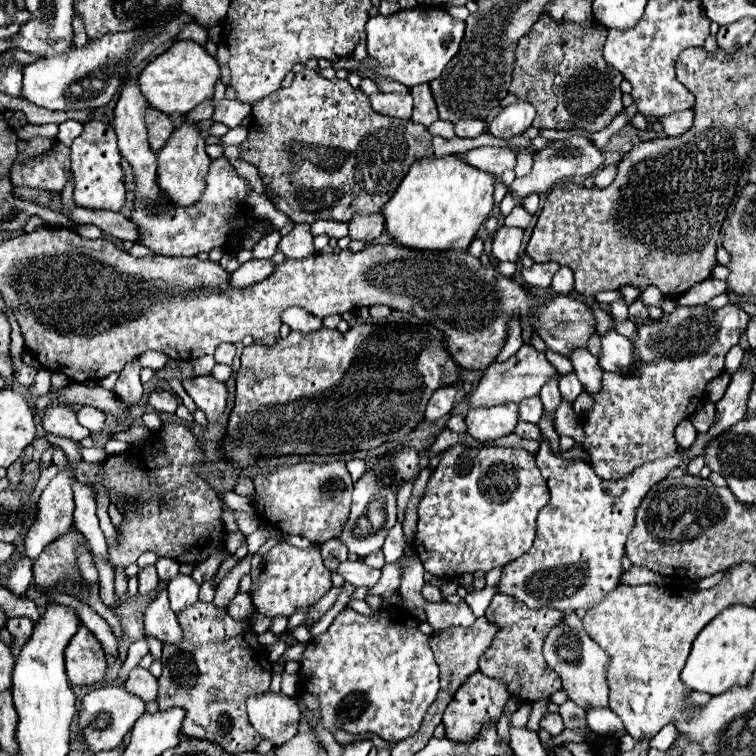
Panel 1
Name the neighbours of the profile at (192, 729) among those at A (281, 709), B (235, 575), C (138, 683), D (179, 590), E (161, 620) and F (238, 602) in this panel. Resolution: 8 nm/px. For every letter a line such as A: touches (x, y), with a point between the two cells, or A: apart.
A: touches (248, 716)
B: touches (218, 607)
C: touches (157, 689)
D: touches (186, 607)
E: touches (182, 633)
F: touches (235, 619)

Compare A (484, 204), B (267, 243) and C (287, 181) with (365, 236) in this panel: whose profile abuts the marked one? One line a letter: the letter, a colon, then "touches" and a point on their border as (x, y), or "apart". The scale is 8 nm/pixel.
A: touches (383, 221)
B: apart
C: touches (364, 214)

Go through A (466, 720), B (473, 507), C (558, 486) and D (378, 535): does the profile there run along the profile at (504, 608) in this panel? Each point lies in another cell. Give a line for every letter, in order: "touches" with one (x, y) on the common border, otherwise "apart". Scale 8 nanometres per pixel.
A: touches (496, 679)
B: apart
C: touches (531, 607)
D: apart

